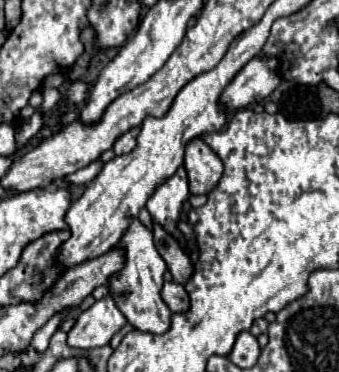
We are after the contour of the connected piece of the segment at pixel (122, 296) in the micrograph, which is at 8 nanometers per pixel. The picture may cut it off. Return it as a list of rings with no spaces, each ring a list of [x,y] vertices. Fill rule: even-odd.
[[[134,217],[118,245],[124,249],[124,269],[116,271],[108,281],[110,293],[116,293],[116,305],[120,305],[120,311],[132,327],[148,333],[164,333],[170,327],[170,309],[160,297],[166,263],[154,247],[152,231]]]

